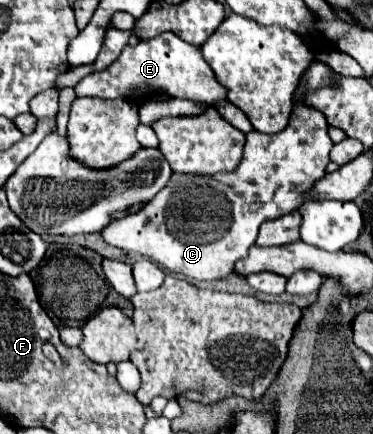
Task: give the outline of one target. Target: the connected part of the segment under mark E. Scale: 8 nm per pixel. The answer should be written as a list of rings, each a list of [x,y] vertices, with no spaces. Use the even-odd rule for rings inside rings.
[[[172,32],[164,36],[156,36],[152,40],[142,40],[134,48],[126,46],[116,64],[110,64],[104,72],[96,72],[96,76],[86,76],[80,84],[76,84],[76,96],[98,96],[98,98],[124,98],[132,100],[132,92],[140,90],[144,98],[154,96],[156,92],[164,90],[172,98],[188,98],[204,104],[214,104],[226,98],[222,84],[214,78],[212,68],[202,58],[200,48],[184,44]]]

